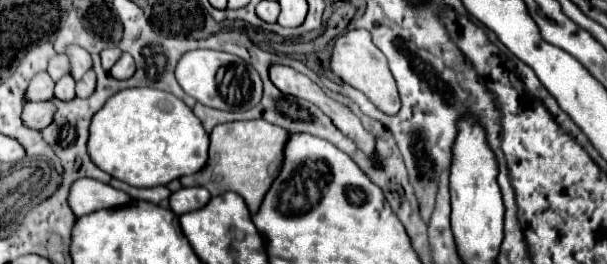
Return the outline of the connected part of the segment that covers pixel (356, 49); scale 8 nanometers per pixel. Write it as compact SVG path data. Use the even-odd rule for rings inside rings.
M349 30L343 36L335 38L335 48L331 54L331 70L335 76L339 76L345 84L361 90L381 112L385 114L397 114L399 112L399 96L397 96L397 86L395 86L395 78L387 68L387 60L381 54L381 50L377 50L377 46L373 46L371 42L371 34L367 30Z

